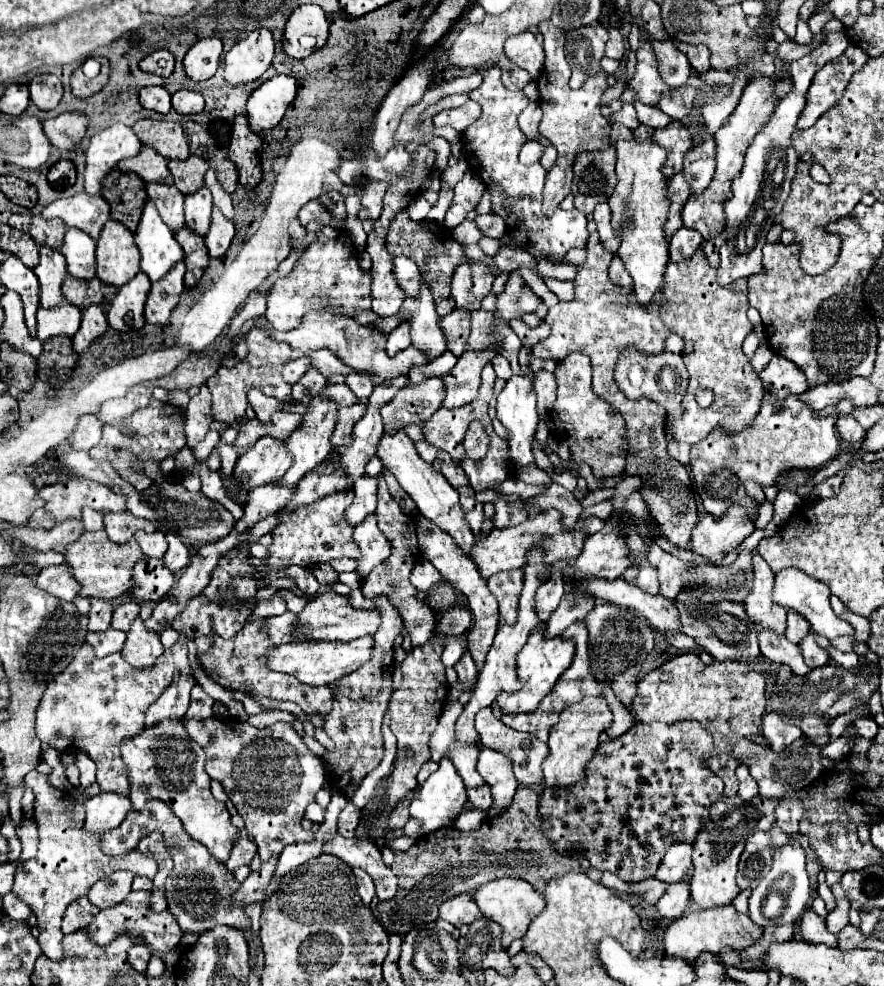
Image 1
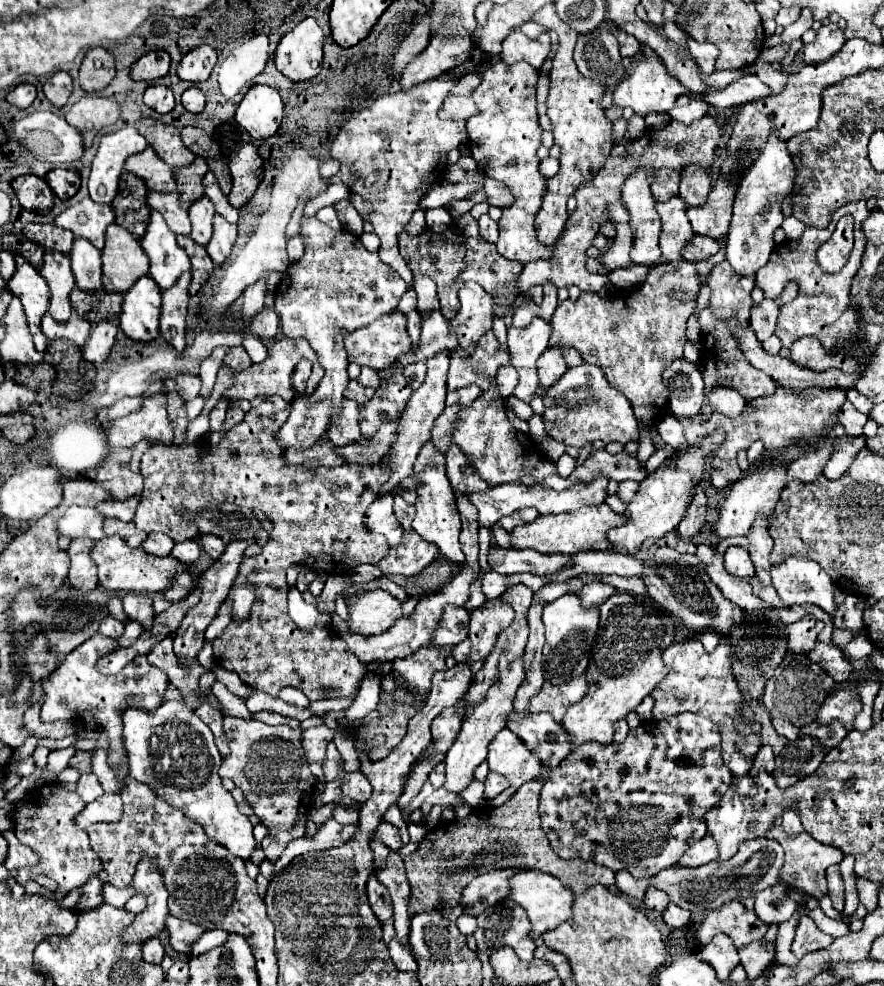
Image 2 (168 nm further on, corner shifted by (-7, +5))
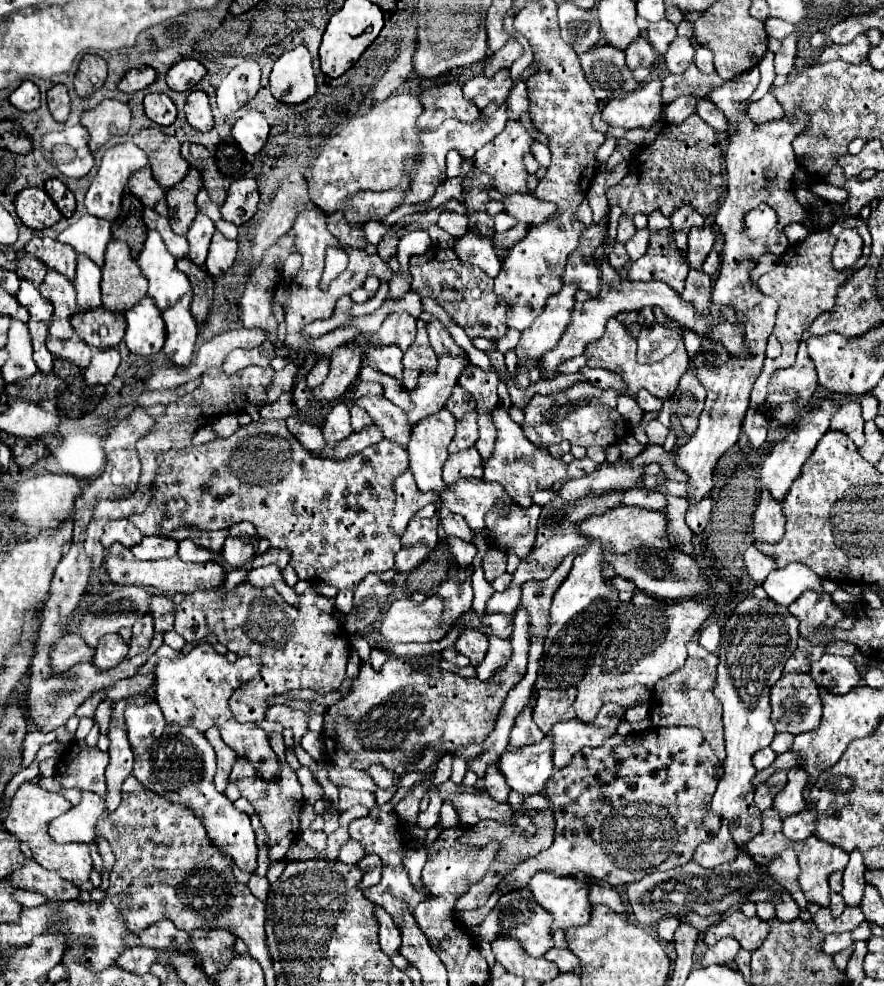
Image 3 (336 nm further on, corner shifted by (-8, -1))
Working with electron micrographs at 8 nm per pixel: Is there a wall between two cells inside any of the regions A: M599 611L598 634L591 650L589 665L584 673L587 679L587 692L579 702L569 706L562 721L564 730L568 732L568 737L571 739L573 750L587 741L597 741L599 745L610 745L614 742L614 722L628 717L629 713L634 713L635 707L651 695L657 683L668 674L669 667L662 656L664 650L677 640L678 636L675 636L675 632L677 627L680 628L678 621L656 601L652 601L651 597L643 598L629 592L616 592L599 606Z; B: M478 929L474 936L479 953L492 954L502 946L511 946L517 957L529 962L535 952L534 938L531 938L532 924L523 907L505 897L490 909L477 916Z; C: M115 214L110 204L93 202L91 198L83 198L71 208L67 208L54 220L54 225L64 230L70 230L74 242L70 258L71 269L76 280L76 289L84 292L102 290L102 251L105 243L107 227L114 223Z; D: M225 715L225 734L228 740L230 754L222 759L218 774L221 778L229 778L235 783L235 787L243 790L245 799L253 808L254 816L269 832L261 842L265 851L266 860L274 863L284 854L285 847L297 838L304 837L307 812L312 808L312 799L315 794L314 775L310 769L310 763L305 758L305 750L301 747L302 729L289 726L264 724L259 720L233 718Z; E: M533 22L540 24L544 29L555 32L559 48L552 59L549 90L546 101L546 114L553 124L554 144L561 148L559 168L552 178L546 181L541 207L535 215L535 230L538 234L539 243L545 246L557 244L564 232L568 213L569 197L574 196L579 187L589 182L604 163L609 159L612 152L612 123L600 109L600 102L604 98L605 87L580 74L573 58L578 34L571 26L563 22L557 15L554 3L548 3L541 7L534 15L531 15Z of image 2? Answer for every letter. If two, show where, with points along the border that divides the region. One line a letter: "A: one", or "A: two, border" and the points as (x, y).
A: one
B: one
C: two, border (74, 237), (79, 236), (87, 239), (101, 251)
D: one
E: one

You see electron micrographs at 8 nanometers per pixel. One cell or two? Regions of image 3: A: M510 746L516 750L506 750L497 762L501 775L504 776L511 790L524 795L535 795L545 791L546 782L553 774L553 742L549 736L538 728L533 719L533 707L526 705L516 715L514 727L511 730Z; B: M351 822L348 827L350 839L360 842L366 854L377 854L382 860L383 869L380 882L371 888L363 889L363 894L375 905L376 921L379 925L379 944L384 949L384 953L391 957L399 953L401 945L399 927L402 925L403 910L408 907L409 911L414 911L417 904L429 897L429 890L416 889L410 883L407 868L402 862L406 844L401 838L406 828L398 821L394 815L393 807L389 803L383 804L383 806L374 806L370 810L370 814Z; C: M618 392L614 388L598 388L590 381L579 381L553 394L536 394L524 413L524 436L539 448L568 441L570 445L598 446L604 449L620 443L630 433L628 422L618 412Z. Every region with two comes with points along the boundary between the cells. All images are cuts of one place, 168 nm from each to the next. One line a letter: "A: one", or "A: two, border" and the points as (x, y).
A: two, border (546, 734), (539, 741), (527, 743), (516, 748)
B: two, border (375, 905), (378, 904), (382, 907), (398, 927)
C: one

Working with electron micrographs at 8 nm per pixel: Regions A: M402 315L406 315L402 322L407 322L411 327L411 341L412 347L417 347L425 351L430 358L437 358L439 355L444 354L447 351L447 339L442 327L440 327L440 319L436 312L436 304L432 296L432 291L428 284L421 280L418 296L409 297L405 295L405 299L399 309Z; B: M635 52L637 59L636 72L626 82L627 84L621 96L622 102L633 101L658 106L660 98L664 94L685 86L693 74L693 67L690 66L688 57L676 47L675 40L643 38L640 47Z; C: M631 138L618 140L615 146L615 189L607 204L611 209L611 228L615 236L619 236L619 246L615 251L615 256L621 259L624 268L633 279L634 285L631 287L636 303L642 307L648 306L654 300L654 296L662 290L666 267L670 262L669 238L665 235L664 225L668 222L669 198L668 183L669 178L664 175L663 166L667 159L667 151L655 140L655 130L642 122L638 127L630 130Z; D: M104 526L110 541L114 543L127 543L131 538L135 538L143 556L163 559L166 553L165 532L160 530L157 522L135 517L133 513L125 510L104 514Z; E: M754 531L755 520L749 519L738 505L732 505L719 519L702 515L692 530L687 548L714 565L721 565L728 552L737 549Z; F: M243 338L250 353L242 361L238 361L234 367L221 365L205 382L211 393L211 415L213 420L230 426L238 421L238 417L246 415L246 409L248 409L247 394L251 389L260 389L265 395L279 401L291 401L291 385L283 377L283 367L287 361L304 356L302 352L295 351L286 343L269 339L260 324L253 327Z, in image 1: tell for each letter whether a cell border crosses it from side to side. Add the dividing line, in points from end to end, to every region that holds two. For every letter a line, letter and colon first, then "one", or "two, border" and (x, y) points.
A: one
B: two, border (651, 39), (660, 77), (672, 89)
C: one
D: two, border (159, 528), (156, 532), (152, 533), (139, 529), (133, 537)
E: one
F: one

